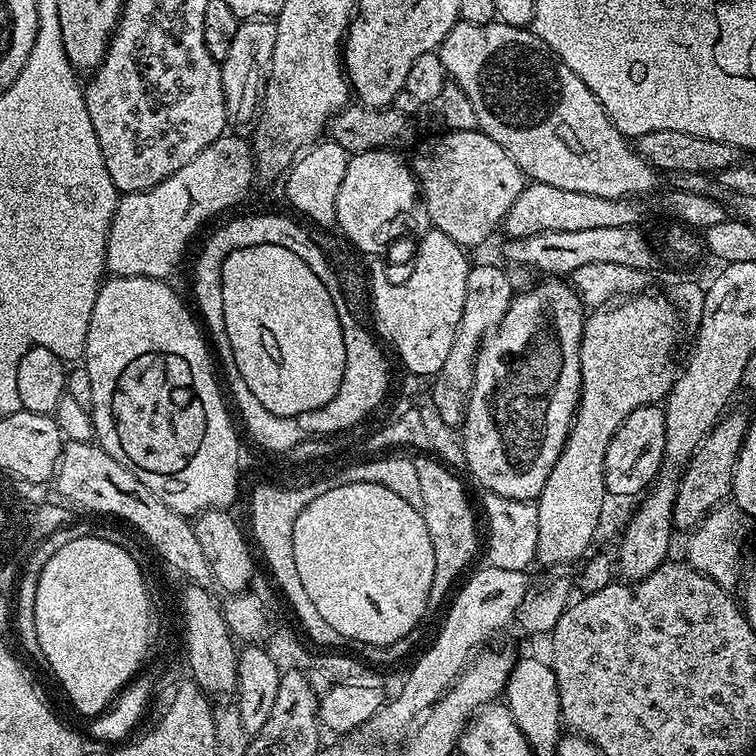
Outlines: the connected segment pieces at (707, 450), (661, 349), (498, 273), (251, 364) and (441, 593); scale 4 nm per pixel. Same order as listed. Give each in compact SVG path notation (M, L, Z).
M740 412L734 413L733 416L728 415L721 415L707 438L704 439L704 443L696 449L688 467L683 469L672 511L672 522L677 529L695 528L713 508L729 499L732 491L732 475L736 473L736 463L740 457L740 448L748 433L750 420Z
M633 295L615 306L593 311L596 313L593 316L591 313L585 319L580 343L580 407L572 421L566 446L554 470L550 470L550 478L546 478L546 486L534 504L537 510L536 556L544 564L564 564L567 560L576 559L579 561L589 551L587 548L592 544L592 535L600 524L600 511L606 501L604 455L606 446L610 446L610 438L614 438L618 426L622 426L622 422L634 410L645 408L647 404L659 405L678 377L678 364L676 368L672 361L672 355L676 352L677 309L671 299L648 295Z
M473 263L466 278L466 302L462 306L462 318L456 327L456 343L450 346L450 354L442 370L431 381L431 407L436 408L444 421L453 426L464 419L464 406L468 391L472 388L472 367L476 364L476 350L480 341L502 322L514 295L512 280L496 264Z
M281 244L234 250L234 254L226 258L222 270L222 310L230 350L234 350L238 374L242 374L254 398L274 415L298 418L303 412L326 406L326 402L338 394L346 368L346 349L340 325L342 312L332 300L335 300L333 293L320 288L316 276L296 260L294 250L286 250Z
M431 459L423 461L424 473L414 478L418 478L420 482L420 489L415 493L418 497L420 516L426 522L426 530L434 546L434 582L430 586L428 607L435 610L444 599L449 599L453 591L452 583L465 575L464 567L471 562L472 555L476 552L476 516L472 513L472 504L468 501L459 478L456 477L459 475L445 467L439 459Z

